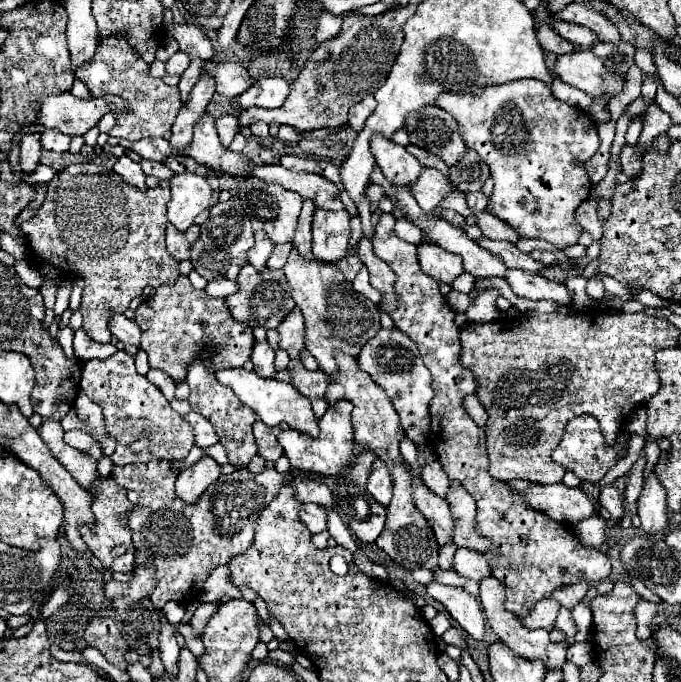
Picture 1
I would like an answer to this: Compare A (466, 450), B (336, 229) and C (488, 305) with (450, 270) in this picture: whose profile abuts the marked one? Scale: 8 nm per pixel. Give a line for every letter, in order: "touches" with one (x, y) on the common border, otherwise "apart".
A: touches (422, 268)
B: apart
C: apart

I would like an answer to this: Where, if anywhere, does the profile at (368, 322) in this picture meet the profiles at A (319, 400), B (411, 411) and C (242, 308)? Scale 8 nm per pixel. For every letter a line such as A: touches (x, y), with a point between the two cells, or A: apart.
A: touches (324, 372)
B: touches (367, 341)
C: touches (290, 287)

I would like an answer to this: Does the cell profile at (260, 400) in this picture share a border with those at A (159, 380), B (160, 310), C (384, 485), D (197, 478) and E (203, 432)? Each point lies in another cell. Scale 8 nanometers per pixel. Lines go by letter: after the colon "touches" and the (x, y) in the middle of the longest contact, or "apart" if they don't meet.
A: apart
B: touches (229, 367)
C: apart
D: apart
E: apart

